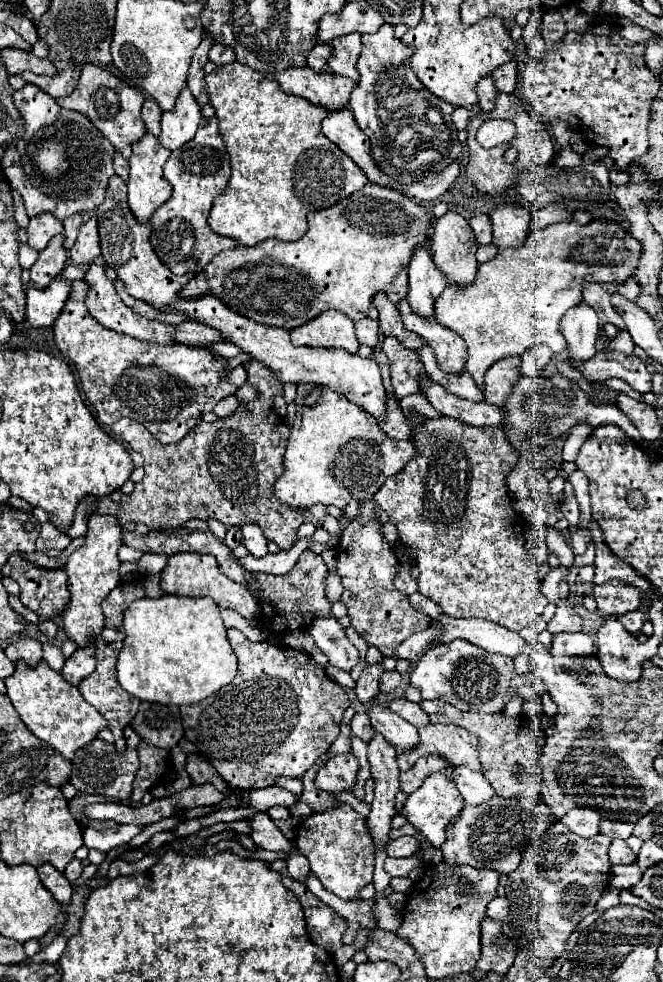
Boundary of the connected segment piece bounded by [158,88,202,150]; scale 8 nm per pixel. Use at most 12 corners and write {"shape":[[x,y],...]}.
{"shape":[[188,88],[162,116],[162,146],[176,150],[196,134],[202,114]]}

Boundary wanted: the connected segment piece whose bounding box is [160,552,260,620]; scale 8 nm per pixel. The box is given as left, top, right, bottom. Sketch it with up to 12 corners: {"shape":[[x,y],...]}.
{"shape":[[172,554],[164,594],[208,596],[248,620],[256,598],[224,576],[212,554]]}

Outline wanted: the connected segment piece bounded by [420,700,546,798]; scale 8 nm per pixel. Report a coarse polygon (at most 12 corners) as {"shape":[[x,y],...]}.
{"shape":[[422,700],[430,722],[478,738],[484,776],[504,798],[538,796],[538,718],[460,712]]}

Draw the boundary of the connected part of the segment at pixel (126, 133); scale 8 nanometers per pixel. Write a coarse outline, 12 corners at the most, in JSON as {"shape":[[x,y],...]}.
{"shape":[[96,64],[56,98],[128,160],[146,134],[144,94]]}

